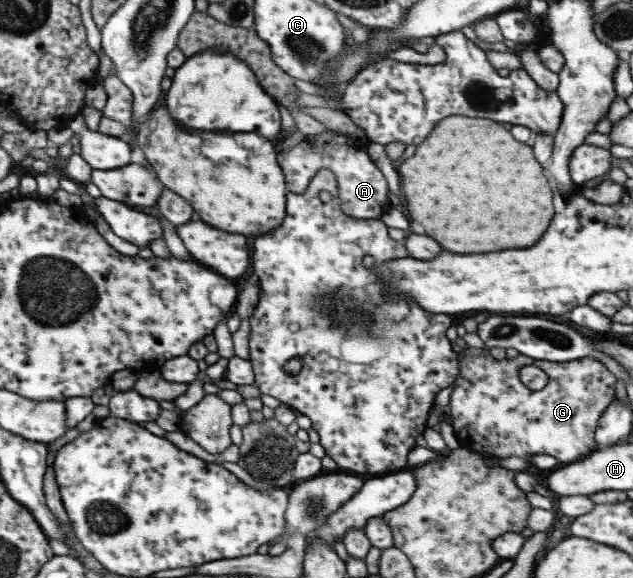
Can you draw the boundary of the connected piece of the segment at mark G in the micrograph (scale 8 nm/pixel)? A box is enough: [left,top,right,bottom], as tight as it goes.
[450,348,617,465]

